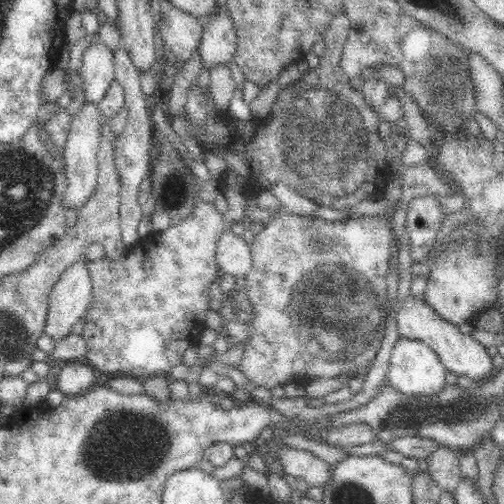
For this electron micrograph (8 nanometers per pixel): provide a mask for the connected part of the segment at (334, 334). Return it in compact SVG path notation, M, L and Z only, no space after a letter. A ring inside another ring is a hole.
M364 208L355 218L348 218L343 221L326 221L319 217L298 217L295 215L280 213L272 219L264 228L255 235L254 240L249 242L252 257L252 268L246 274L243 283L244 291L253 305L254 318L246 324L250 331L250 338L245 345L245 352L241 360L240 370L252 384L264 386L268 390L276 386L283 386L289 382L294 382L300 386L306 384L302 382L304 376L310 378L334 378L338 375L346 375L346 383L357 376L364 376L372 364L379 346L383 340L383 333L386 330L386 274L388 262L390 260L390 246L392 244L392 223L384 217L384 213L377 215Z

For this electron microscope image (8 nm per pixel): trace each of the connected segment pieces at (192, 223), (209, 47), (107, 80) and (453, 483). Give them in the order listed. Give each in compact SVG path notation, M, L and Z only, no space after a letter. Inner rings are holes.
M198 201L198 204L194 206L194 210L192 210L182 222L163 231L152 230L150 234L139 239L132 248L128 248L127 252L122 257L114 260L101 258L89 261L88 271L90 271L93 288L90 292L92 295L90 308L88 308L88 312L83 316L85 324L83 331L81 332L81 337L86 343L86 354L83 361L93 369L106 372L106 374L120 372L120 374L124 374L124 376L140 379L151 377L152 375L164 374L169 372L173 366L182 363L182 355L188 348L197 344L201 331L204 328L204 320L206 320L209 311L208 300L211 299L210 284L217 281L215 250L218 239L225 230L223 214L218 213L212 203Z
M228 8L218 10L203 30L199 44L203 67L212 70L214 66L230 66L237 52L236 27L230 18Z
M96 37L96 41L84 50L80 66L81 92L86 101L99 103L103 94L115 79L113 54L106 44Z
M442 447L435 451L434 455L430 455L427 459L428 474L436 482L438 489L448 491L452 494L453 490L461 481L459 468L458 452Z

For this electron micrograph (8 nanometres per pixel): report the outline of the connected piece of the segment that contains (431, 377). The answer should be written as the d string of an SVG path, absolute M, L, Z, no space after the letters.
M400 337L391 351L386 382L405 396L432 396L446 384L446 367L424 341Z

